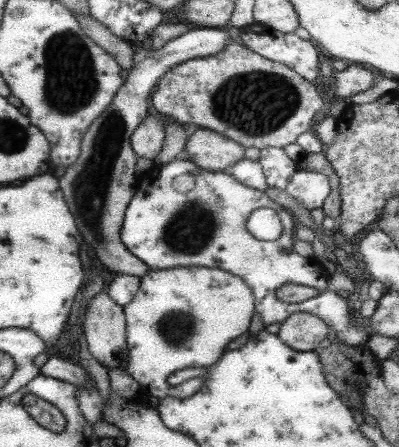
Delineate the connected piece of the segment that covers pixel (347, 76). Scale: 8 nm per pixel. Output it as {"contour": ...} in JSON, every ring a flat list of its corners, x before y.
{"contour":[[348,64,346,69,333,71,335,86,332,90,342,100,347,98,347,96,353,96,357,92,363,92,363,90,371,88,376,75,377,73,371,68,355,64,349,66]]}

